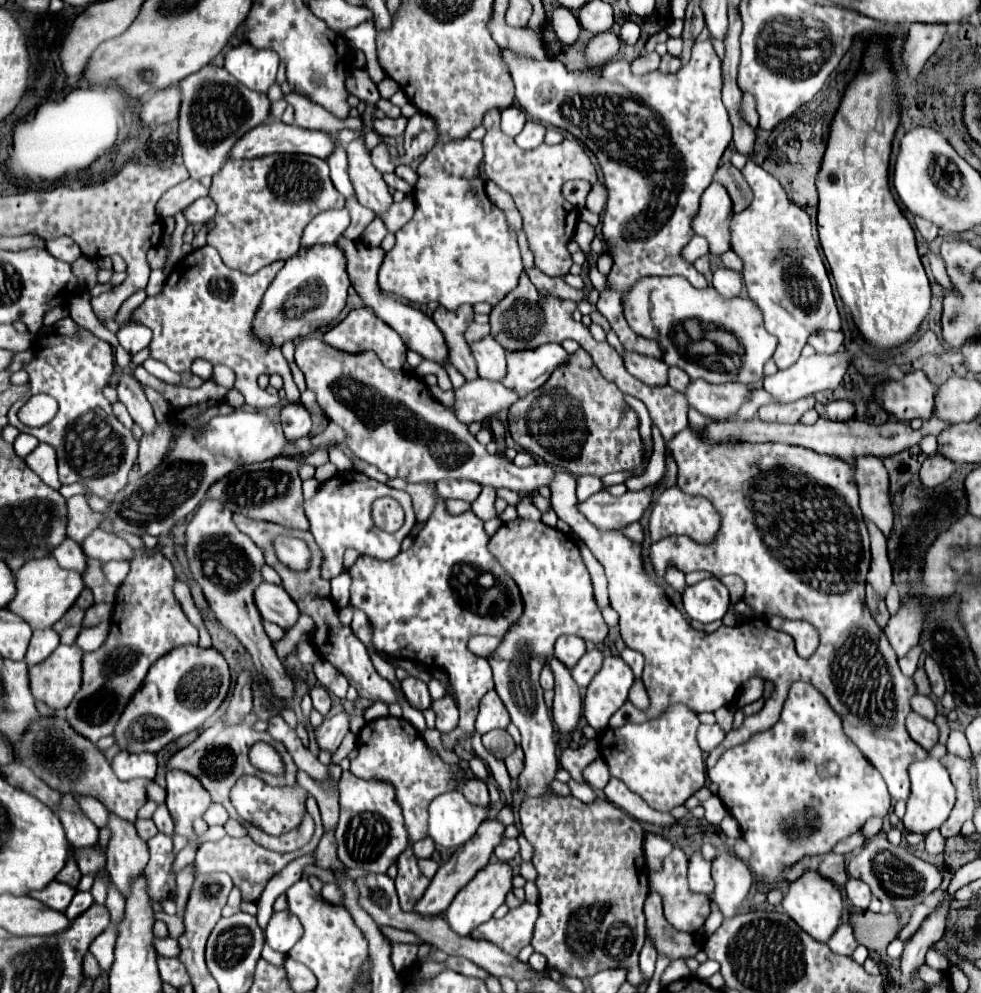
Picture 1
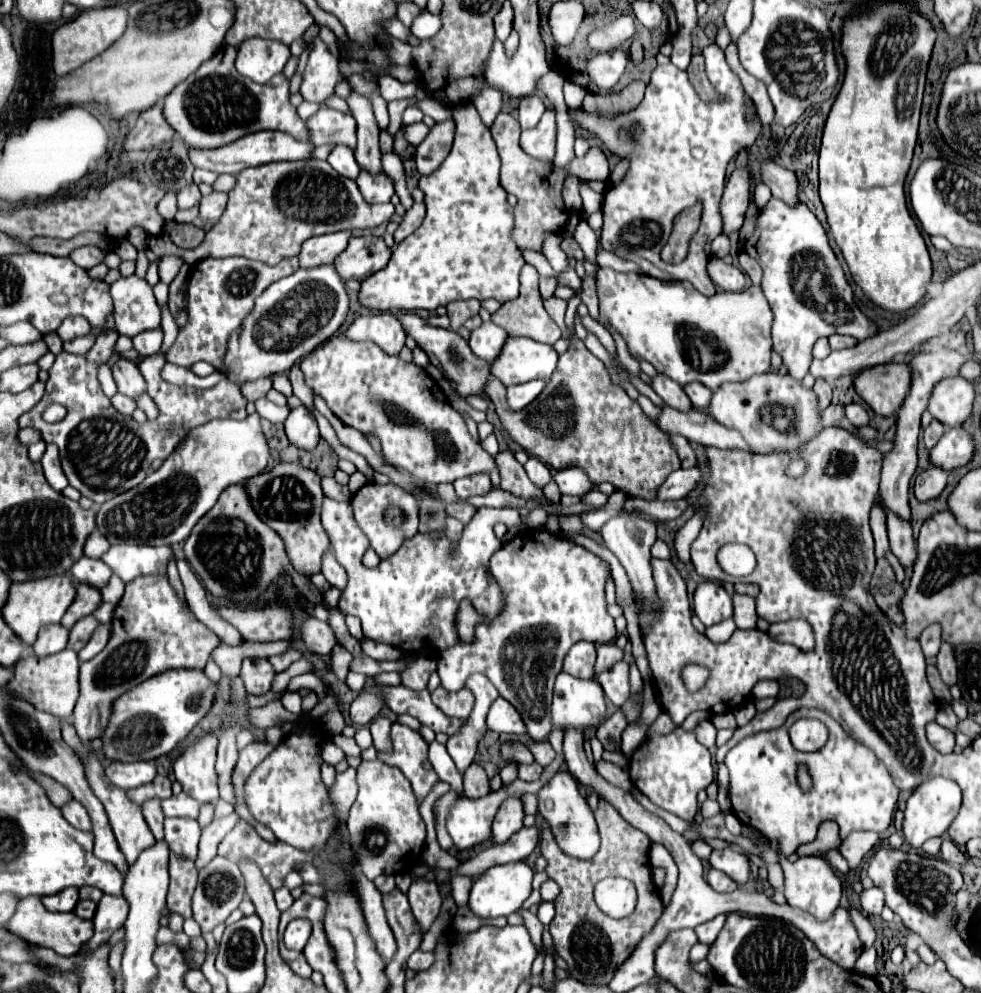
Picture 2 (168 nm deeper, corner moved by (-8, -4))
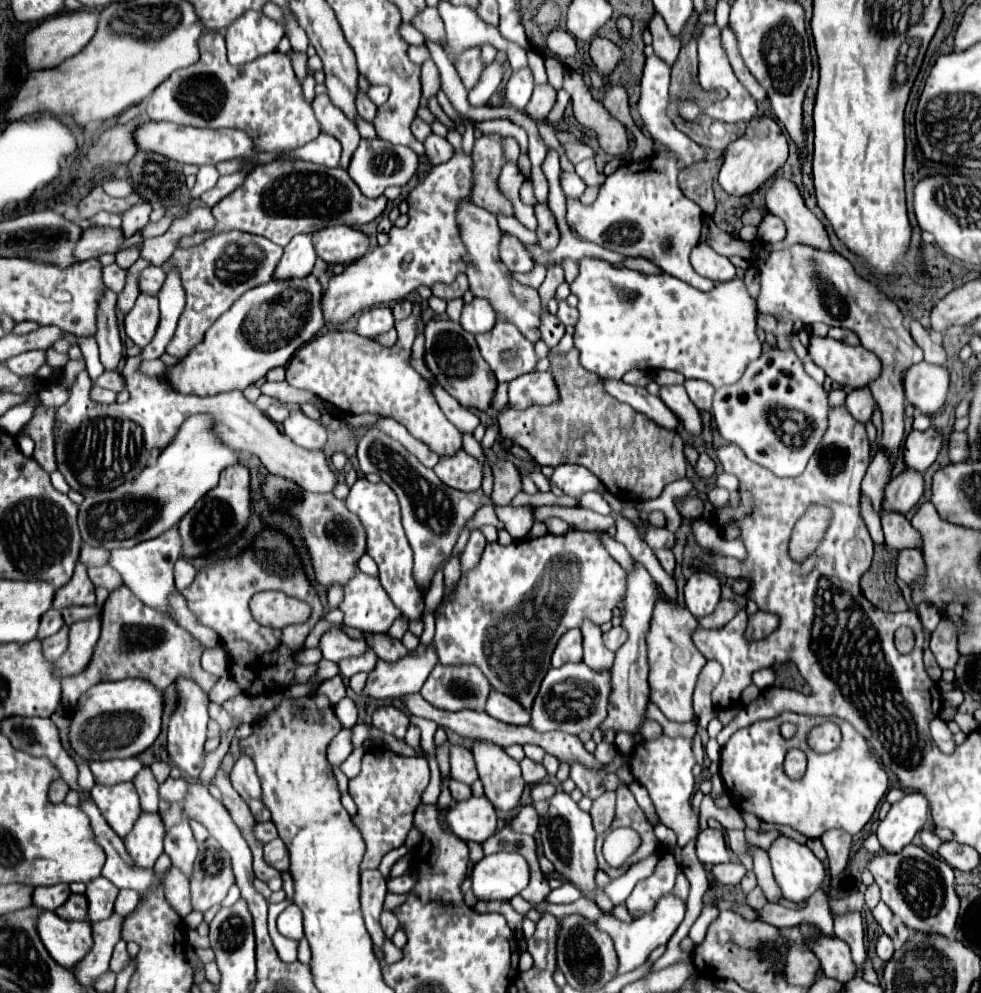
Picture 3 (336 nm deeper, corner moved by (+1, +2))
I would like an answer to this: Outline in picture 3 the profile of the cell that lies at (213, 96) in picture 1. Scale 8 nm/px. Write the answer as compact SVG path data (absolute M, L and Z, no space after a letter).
M203 31L203 35L199 37L199 53L201 57L195 65L171 73L171 77L167 77L167 81L163 81L159 89L151 93L151 97L147 99L149 119L169 121L177 125L191 125L191 127L209 127L209 129L219 129L219 127L241 129L241 131L247 131L249 137L253 137L257 153L295 149L313 141L321 133L319 121L315 119L311 103L303 97L301 85L295 77L289 55L275 51L275 53L267 53L267 57L257 57L255 61L249 61L247 65L231 65L227 61L223 35L211 33L211 31Z

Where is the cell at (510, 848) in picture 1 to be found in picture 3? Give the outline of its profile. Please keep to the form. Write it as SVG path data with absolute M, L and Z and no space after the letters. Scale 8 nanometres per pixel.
M529 803L529 805L525 805L525 807L519 811L519 815L515 817L515 821L513 821L513 831L533 835L533 833L537 831L537 825L539 825L539 813L535 811L535 805Z

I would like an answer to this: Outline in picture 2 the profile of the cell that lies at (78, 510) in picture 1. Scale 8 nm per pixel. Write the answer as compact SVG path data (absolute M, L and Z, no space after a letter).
M92 531L86 539L86 545L84 545L84 555L92 557L92 559L100 559L104 555L104 551L108 551L110 543L108 539L104 539L104 535L100 535L100 531Z

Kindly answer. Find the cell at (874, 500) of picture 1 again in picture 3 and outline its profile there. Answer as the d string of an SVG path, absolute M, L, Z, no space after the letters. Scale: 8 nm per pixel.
M903 549L899 551L897 559L897 577L907 585L919 583L925 577L923 569L923 555L917 549Z

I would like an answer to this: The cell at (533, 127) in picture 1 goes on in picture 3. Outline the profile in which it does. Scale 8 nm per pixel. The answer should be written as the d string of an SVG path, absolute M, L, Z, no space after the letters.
M549 83L537 85L533 95L531 95L531 101L525 107L525 111L531 119L543 121L549 115L549 111L553 109L555 101L557 101L557 89L553 89Z

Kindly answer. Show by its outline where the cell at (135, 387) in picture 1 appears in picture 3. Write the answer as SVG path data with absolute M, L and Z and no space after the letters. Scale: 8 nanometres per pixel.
M105 287L103 297L99 299L99 325L95 339L101 351L101 363L107 371L115 371L123 359L123 343L117 327L117 293Z

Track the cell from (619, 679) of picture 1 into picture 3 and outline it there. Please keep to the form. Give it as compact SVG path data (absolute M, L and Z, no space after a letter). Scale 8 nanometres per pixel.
M583 621L581 633L583 633L583 649L585 649L583 661L595 671L611 669L615 661L615 653L603 645L601 629L591 621Z

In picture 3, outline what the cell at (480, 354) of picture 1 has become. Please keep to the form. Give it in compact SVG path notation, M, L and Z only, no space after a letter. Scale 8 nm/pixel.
M475 297L471 303L465 303L463 313L461 313L461 325L465 331L469 331L473 335L487 333L487 331L491 331L495 321L497 321L495 311L487 299Z

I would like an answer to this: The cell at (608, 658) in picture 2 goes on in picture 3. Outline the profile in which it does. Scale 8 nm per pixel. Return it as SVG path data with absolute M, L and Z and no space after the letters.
M613 627L611 631L603 633L603 639L605 639L607 649L617 651L623 645L623 641L627 641L627 633L623 633L623 627Z

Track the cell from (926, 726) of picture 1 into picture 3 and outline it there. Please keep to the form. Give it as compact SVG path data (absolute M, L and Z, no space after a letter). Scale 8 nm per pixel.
M935 717L935 719L931 721L931 735L933 735L933 741L937 743L937 747L939 747L943 753L951 755L951 753L955 751L953 733L949 731L949 727L947 727L947 723L945 723L943 719Z

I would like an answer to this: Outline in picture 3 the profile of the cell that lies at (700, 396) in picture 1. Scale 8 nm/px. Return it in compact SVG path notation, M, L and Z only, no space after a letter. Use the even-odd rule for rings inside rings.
M771 347L759 359L751 361L745 375L735 385L717 389L713 397L713 419L721 437L739 445L751 461L767 467L779 477L795 477L805 471L811 453L815 453L823 433L827 431L827 413L829 401L823 385L805 375L803 363L795 351L783 351L779 347ZM777 409L799 411L805 415L803 431L789 445L771 425L771 415Z

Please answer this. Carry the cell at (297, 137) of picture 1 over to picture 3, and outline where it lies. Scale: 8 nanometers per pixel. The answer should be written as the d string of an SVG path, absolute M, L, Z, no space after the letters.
M149 119L141 121L133 135L139 149L159 153L177 163L193 163L193 165L205 165L205 163L215 165L219 161L227 161L233 157L251 155L251 147L253 147L251 137L237 129L197 129L175 123L155 123Z

